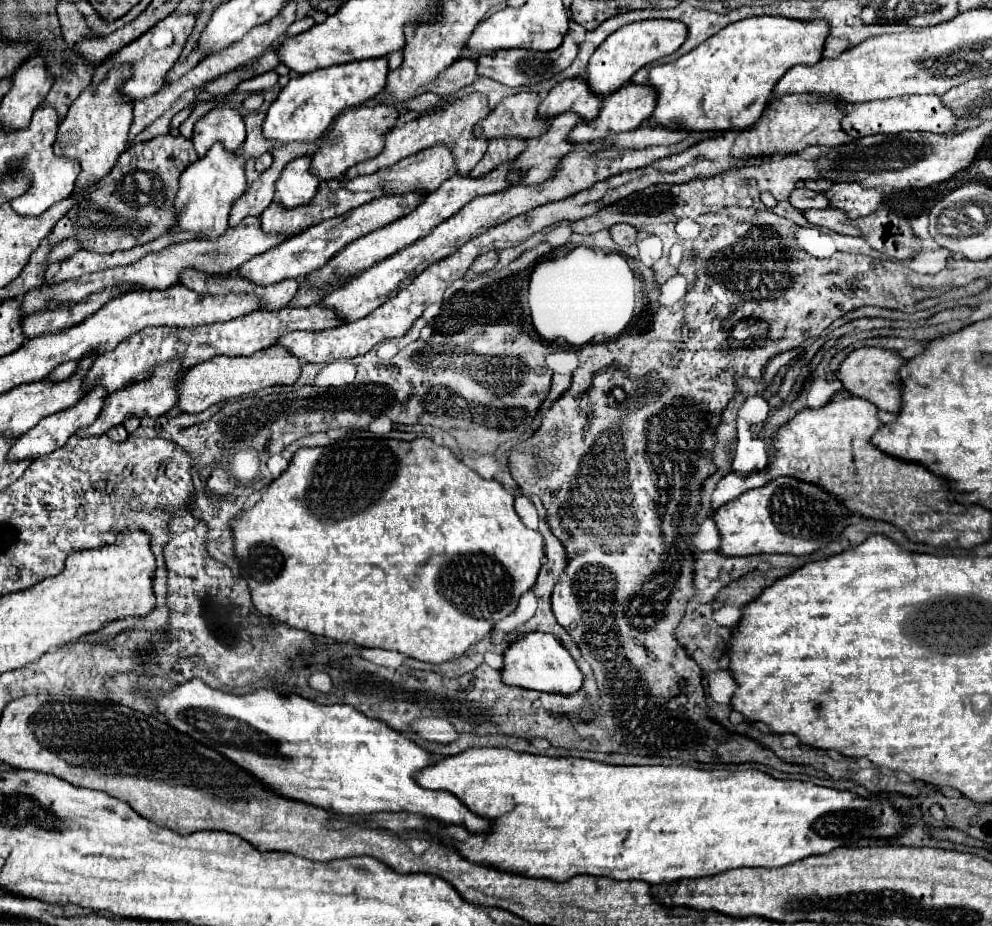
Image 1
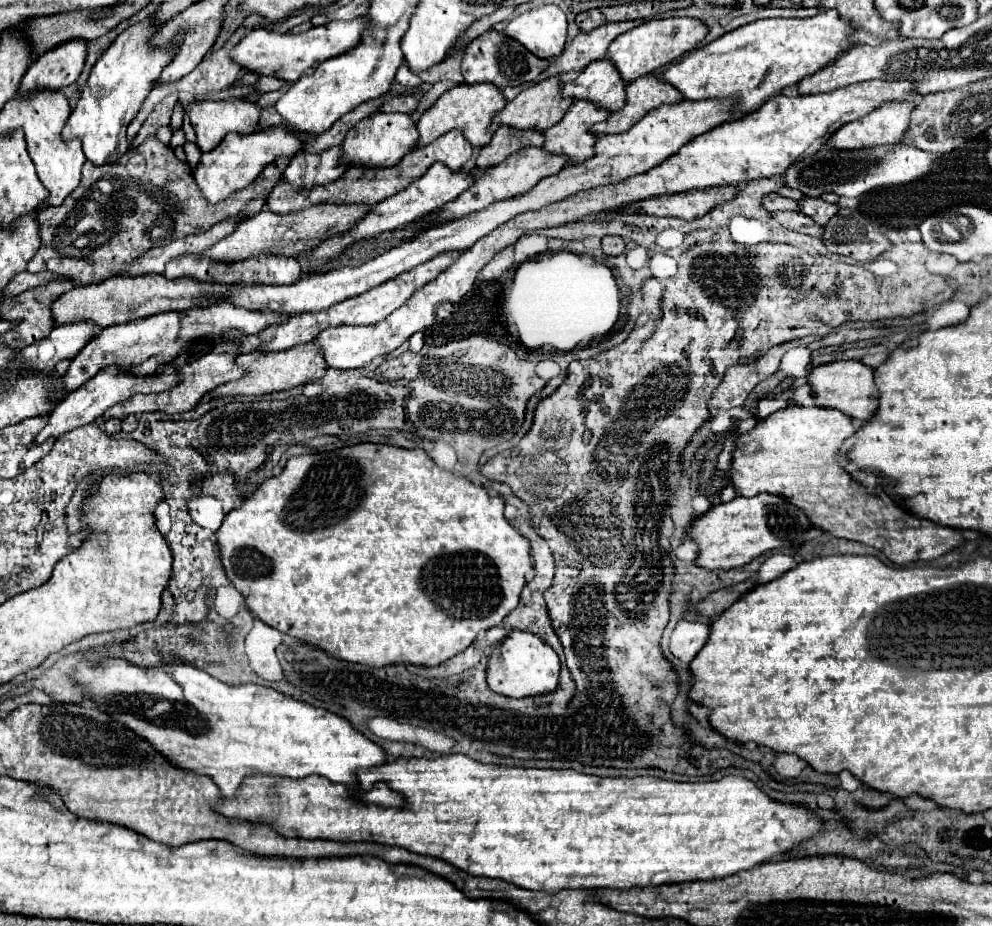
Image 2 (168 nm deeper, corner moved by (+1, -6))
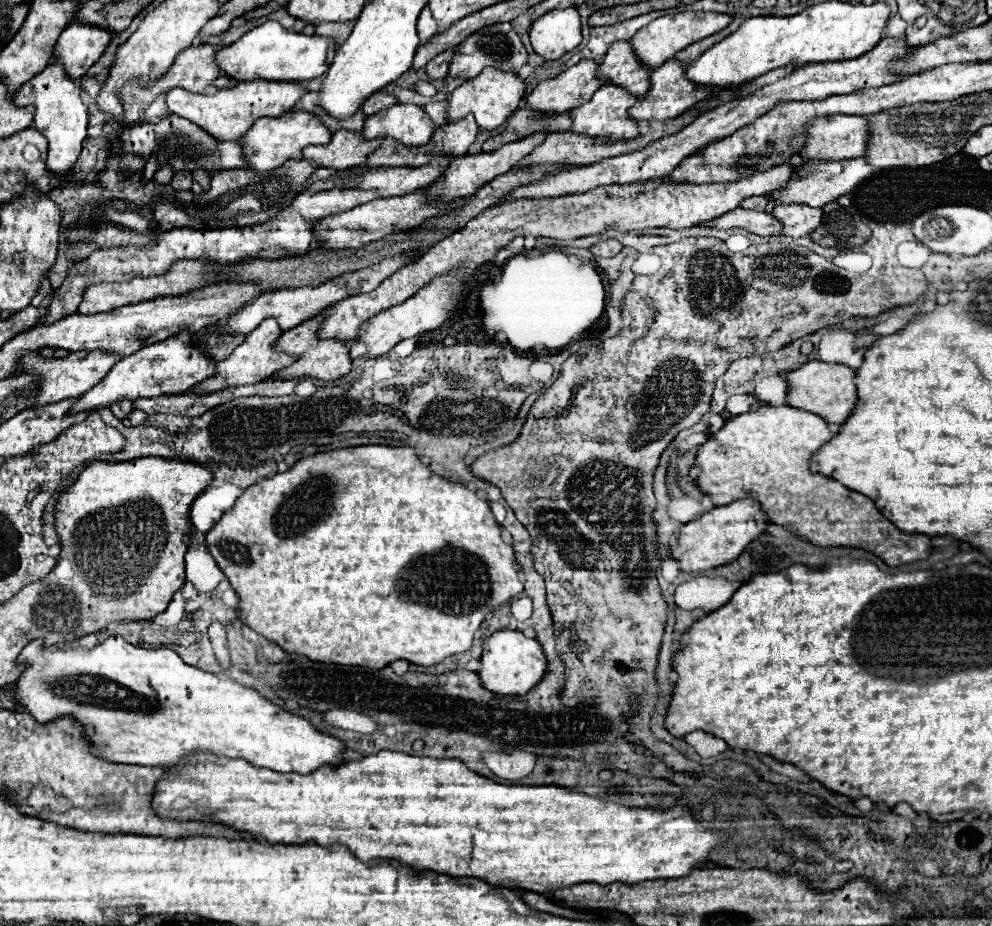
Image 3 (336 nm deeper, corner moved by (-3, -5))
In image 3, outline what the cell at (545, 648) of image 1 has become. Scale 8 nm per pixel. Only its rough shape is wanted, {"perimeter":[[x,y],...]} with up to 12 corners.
{"perimeter":[[514,629],[482,645],[480,683],[526,695],[546,671],[542,645]]}

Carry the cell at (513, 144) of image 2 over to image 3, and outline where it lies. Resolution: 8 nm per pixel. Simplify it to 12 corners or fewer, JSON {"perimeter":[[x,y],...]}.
{"perimeter":[[518,109],[504,129],[484,143],[496,151],[536,131],[568,131],[570,113],[544,115]]}

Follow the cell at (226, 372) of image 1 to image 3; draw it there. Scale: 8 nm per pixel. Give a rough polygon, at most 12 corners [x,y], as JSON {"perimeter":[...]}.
{"perimeter":[[312,317],[286,331],[278,351],[298,361],[274,379],[336,381],[350,373],[346,343],[318,339]]}

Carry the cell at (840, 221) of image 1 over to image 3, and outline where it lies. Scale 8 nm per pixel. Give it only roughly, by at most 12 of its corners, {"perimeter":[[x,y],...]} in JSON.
{"perimeter":[[734,209],[700,227],[746,229],[780,235],[782,225],[768,213]]}

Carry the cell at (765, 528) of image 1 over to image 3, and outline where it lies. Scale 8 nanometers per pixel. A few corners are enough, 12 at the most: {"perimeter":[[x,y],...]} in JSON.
{"perimeter":[[754,499],[686,523],[670,549],[700,573],[734,561],[764,533]]}

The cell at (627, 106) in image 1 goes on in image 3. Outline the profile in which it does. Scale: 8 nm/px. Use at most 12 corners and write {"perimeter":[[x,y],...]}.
{"perimeter":[[670,59],[652,71],[652,87],[630,115],[674,119],[714,87],[686,79],[686,63]]}

